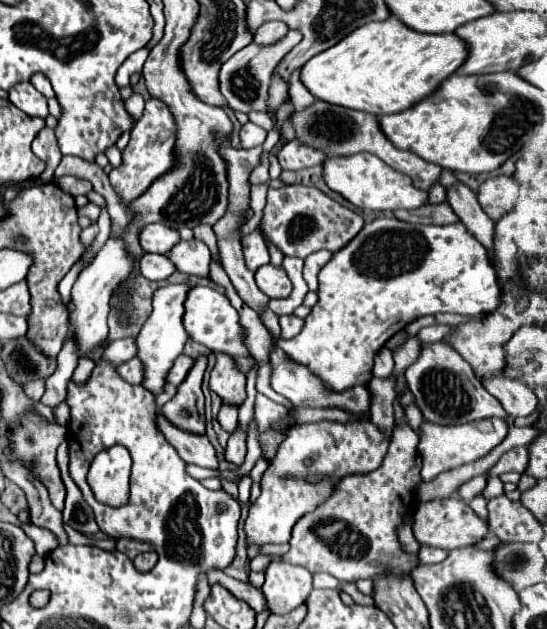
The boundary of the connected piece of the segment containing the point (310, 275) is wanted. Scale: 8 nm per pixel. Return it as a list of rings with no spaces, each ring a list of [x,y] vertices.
[[[319,250],[319,252],[313,252],[311,256],[305,258],[305,268],[303,268],[303,278],[309,286],[309,290],[317,290],[317,274],[319,270],[329,262],[331,258],[331,252],[327,250]]]

